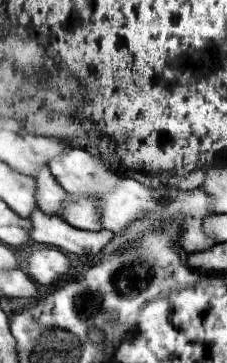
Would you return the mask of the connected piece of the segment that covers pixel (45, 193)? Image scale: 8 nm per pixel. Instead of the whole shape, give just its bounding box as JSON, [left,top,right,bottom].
[33,167,65,215]

